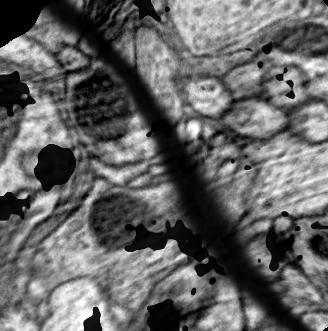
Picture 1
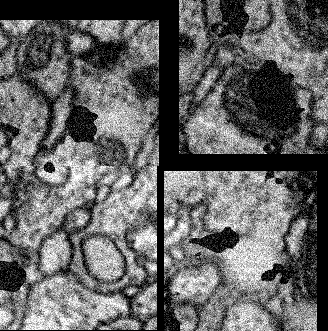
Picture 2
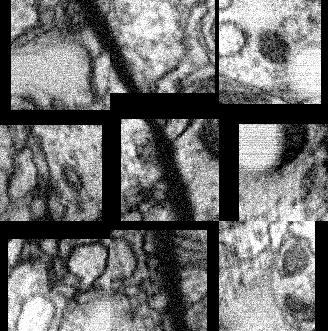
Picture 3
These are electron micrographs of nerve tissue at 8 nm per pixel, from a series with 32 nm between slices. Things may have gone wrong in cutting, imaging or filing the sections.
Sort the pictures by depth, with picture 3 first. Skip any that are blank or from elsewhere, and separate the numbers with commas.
3, 2, 1

